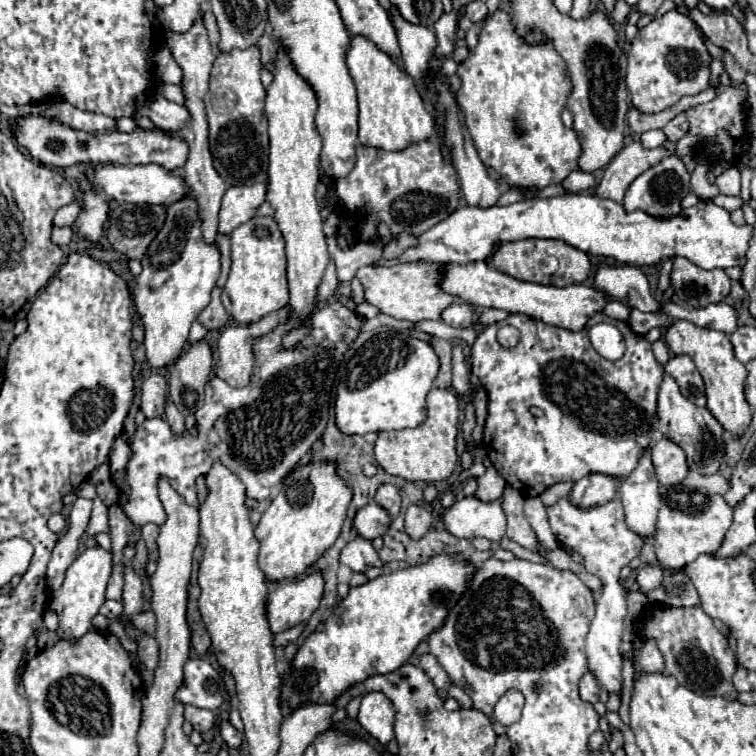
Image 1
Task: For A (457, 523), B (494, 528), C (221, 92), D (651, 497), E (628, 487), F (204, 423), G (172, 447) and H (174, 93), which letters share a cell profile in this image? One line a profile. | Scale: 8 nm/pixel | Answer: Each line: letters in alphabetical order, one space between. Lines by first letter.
A B
C
D E
F G
H

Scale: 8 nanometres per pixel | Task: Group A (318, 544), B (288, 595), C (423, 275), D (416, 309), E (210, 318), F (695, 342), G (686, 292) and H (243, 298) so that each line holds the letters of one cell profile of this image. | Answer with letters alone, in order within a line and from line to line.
A
B
C D
E
F
G
H

